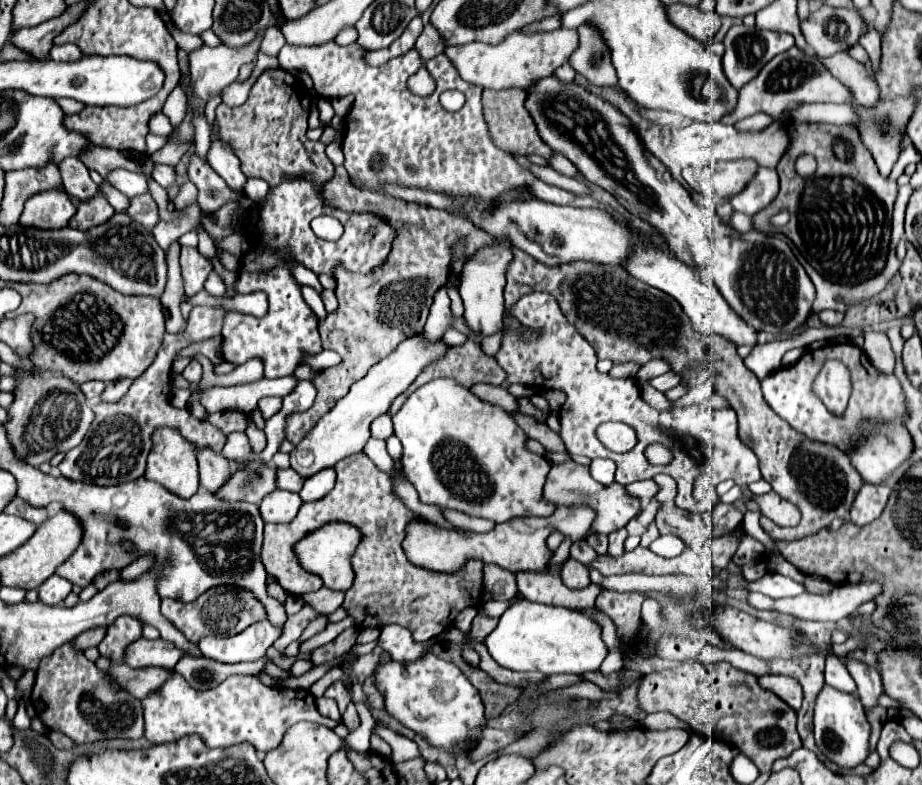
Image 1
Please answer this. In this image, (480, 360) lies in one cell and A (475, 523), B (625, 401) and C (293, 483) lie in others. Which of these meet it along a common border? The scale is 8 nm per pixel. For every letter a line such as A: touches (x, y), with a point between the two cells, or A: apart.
A: apart
B: touches (502, 368)
C: apart

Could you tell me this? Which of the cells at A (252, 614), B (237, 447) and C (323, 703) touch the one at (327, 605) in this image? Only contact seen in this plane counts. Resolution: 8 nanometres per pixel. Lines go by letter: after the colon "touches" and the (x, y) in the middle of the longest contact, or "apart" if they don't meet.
A: apart
B: apart
C: apart

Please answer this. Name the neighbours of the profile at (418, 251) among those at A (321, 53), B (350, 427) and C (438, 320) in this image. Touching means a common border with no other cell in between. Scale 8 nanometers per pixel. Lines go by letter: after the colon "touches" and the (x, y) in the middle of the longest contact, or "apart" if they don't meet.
A: touches (355, 186)
B: touches (354, 383)
C: touches (430, 307)

